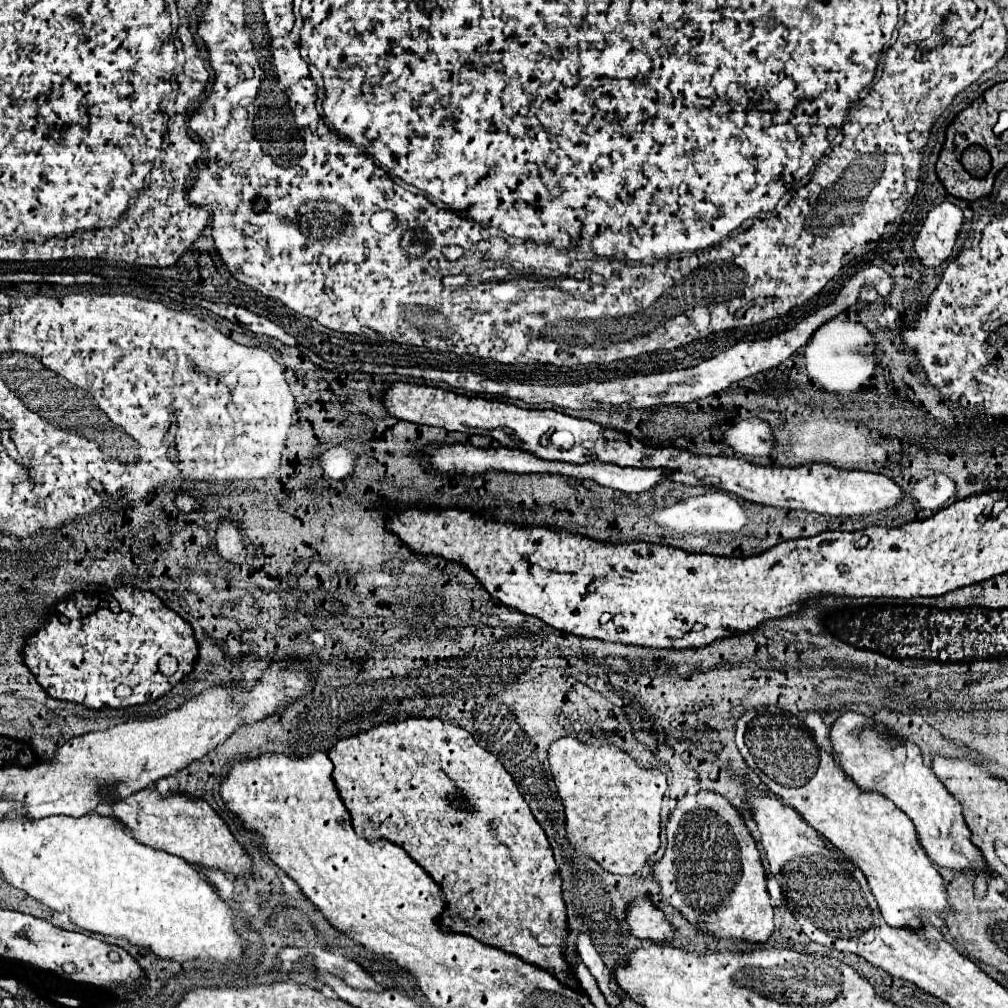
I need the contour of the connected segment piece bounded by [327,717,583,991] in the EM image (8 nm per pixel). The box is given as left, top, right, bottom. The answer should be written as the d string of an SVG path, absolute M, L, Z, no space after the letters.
M419 717L341 739L327 755L335 765L333 781L351 813L355 833L369 841L387 839L403 847L439 883L449 903L453 931L475 935L493 947L505 947L523 961L547 969L563 985L583 991L579 979L571 977L573 971L565 959L569 925L551 845L513 777L493 753L479 747L473 735L461 727Z

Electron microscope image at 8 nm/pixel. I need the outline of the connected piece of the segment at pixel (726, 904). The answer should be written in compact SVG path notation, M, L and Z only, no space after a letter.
M699 791L685 795L667 823L667 847L659 861L651 863L651 877L661 885L667 903L677 909L691 925L699 927L701 935L729 941L749 941L755 945L767 943L773 935L773 905L767 893L767 875L755 839L751 837L739 811L719 793Z

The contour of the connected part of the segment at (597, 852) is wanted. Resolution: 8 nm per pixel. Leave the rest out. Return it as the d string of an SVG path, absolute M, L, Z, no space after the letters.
M563 737L549 747L557 793L565 803L567 839L615 875L637 873L659 849L659 813L667 789L665 773L639 767L613 745L591 747Z

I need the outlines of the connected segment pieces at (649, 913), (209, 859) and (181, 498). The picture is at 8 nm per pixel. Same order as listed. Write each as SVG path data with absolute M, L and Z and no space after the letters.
M649 899L631 903L627 913L627 923L629 931L639 939L665 941L673 937L673 927L665 919L665 915L657 907L653 907Z
M143 789L123 801L115 801L113 815L131 829L137 841L177 855L193 865L225 871L233 877L241 877L253 871L253 857L233 837L229 825L203 799L191 799L175 793L167 793L165 797L157 789Z
M181 493L177 495L175 503L177 503L177 509L179 509L179 511L195 511L195 509L199 507L199 501L197 501L197 499L187 497L187 495L181 495Z

